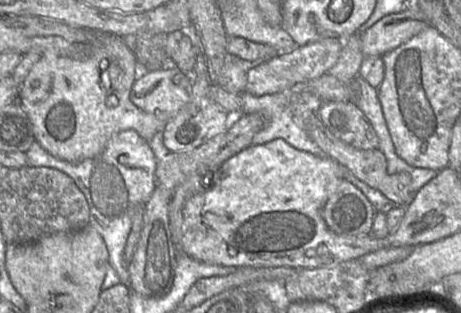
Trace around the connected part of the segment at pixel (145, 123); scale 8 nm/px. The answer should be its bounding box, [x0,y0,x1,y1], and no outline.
[19,35,166,163]

